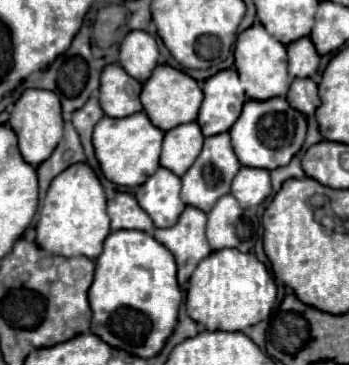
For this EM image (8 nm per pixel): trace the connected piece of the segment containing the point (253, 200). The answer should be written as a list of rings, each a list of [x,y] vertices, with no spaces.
[[[241,167],[231,185],[231,195],[241,203],[243,209],[261,205],[271,191],[271,177],[265,169]]]

